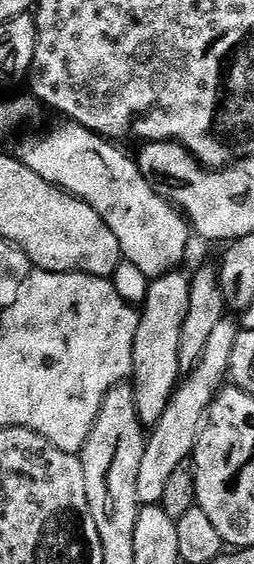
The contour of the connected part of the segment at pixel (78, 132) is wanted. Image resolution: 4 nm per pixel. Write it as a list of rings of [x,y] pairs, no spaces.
[[[61,124],[65,125],[51,130],[46,137],[41,137],[38,141],[27,142],[22,147],[21,153],[19,152],[20,160],[24,161],[27,167],[31,167],[31,171],[35,171],[35,175],[39,175],[47,183],[59,186],[72,197],[78,197],[80,201],[86,201],[99,215],[99,219],[103,219],[103,223],[111,227],[115,239],[119,239],[122,258],[135,263],[135,267],[139,267],[143,275],[152,279],[174,272],[180,266],[177,264],[184,259],[185,252],[189,249],[191,226],[185,214],[166,197],[157,194],[157,190],[141,173],[136,160],[132,156],[128,157],[117,146],[120,144],[103,138],[89,129],[84,129],[82,125]]]

